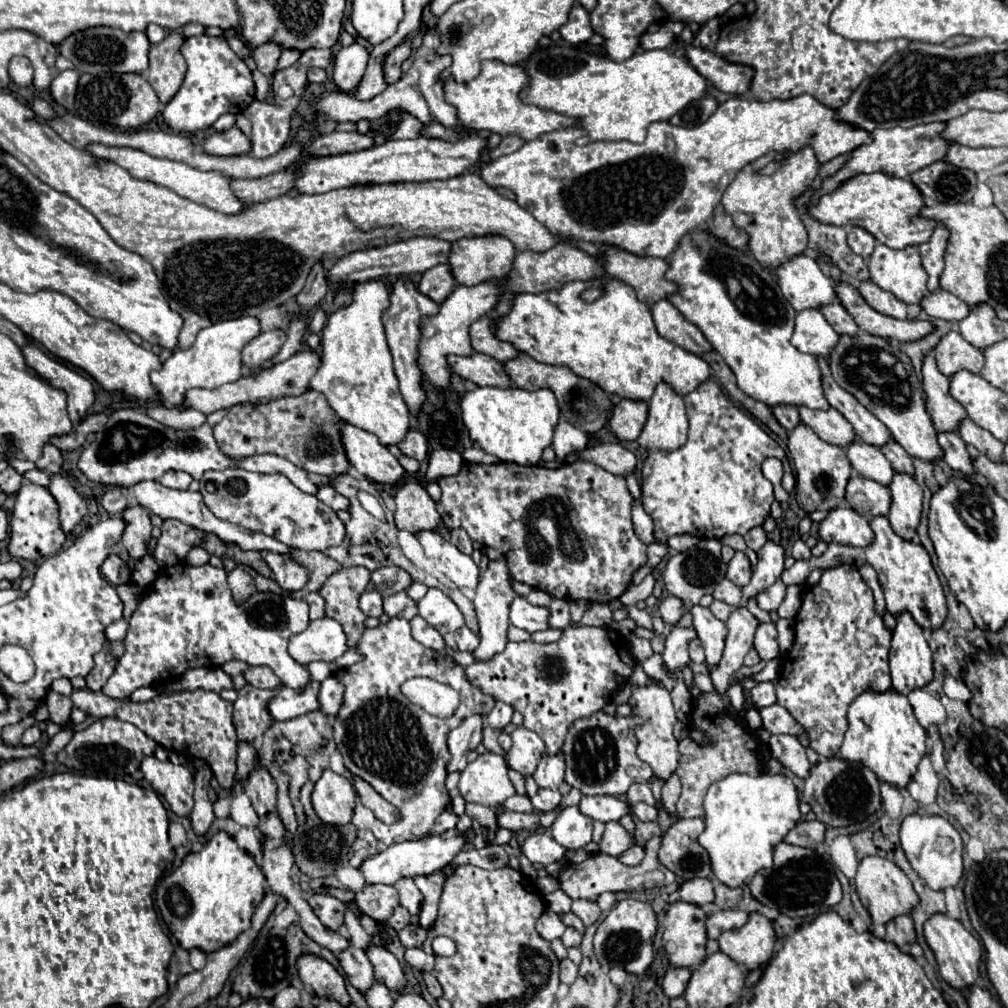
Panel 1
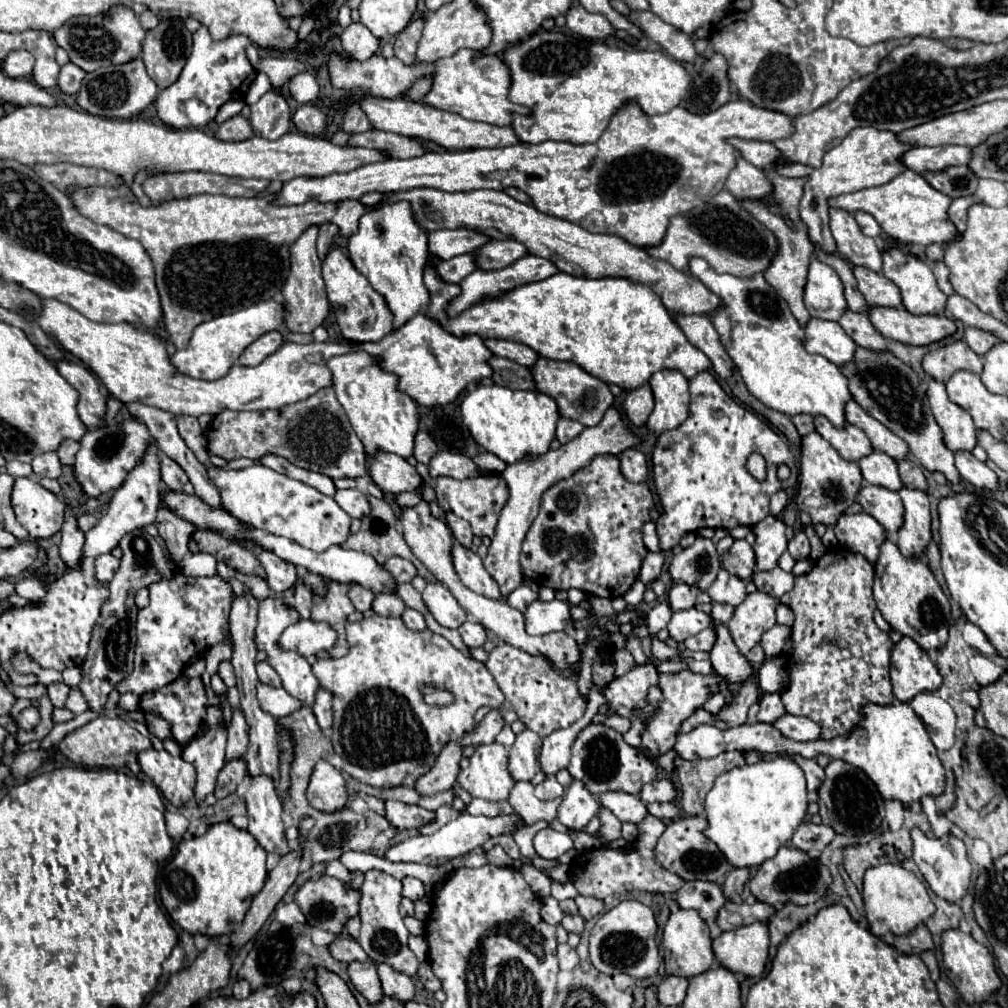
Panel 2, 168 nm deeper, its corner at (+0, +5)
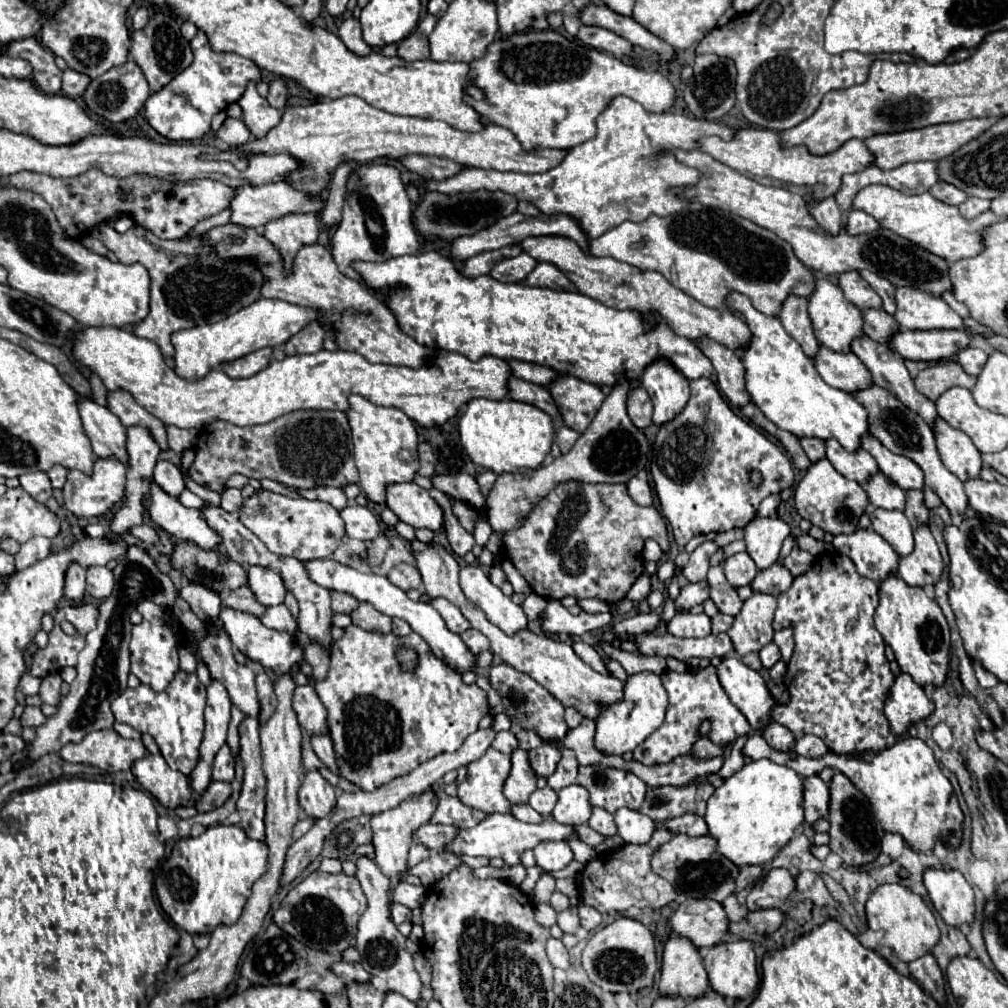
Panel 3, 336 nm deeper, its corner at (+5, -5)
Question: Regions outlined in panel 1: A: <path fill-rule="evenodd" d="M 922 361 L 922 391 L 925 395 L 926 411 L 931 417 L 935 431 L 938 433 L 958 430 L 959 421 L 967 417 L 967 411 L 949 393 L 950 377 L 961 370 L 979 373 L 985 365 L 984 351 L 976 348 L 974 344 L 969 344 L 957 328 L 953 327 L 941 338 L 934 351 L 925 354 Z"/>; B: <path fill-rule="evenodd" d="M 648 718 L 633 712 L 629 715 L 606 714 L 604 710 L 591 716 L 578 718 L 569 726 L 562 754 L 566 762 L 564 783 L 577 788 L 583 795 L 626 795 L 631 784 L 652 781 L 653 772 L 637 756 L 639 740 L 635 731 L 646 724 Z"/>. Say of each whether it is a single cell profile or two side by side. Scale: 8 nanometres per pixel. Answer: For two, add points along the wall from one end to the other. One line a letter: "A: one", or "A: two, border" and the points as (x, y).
A: two, border (934, 351), (933, 355), (936, 366), (949, 377)
B: one

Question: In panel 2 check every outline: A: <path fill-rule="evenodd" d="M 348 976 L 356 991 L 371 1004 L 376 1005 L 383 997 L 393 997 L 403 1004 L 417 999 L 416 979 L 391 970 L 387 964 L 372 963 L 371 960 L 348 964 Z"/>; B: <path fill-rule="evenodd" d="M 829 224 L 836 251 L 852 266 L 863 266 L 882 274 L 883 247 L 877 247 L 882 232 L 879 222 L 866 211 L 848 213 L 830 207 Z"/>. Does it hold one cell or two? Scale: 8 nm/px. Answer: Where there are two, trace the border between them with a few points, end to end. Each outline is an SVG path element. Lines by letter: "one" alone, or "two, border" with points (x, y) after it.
A: two, border (376, 964), (376, 973), (384, 995)
B: two, border (852, 213), (860, 229), (868, 236), (877, 239)

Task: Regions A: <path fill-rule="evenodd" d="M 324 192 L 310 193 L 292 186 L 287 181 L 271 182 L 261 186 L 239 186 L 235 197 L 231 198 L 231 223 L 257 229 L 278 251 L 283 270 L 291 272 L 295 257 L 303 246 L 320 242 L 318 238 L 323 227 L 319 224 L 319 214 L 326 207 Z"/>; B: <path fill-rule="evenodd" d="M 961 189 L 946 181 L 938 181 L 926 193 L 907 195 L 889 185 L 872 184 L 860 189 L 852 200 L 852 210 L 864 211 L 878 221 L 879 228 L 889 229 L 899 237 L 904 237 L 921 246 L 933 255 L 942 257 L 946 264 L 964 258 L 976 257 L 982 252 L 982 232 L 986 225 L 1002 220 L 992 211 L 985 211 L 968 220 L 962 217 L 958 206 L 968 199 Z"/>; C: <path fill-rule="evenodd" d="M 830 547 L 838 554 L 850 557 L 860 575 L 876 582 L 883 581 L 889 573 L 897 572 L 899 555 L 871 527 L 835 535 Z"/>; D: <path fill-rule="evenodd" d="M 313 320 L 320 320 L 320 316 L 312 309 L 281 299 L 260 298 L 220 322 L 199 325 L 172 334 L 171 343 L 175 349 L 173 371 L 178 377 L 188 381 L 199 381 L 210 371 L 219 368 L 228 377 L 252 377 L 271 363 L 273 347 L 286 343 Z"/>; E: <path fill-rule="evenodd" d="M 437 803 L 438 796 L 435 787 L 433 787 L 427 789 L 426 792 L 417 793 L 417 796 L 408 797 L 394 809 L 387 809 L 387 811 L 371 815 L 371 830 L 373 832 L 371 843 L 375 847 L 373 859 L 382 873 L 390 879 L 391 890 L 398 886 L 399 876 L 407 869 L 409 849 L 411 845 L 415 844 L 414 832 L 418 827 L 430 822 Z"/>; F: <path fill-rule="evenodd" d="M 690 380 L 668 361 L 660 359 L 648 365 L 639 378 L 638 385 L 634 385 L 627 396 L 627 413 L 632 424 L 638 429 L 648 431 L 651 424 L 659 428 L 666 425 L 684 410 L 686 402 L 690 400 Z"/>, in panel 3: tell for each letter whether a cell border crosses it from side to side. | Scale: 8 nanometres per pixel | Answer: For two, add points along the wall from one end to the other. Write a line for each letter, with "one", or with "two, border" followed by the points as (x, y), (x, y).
A: two, border (318, 216), (312, 212), (286, 214), (268, 222), (262, 228), (262, 232)
B: two, border (926, 192), (929, 192), (943, 202), (957, 206)
C: one
D: two, border (272, 348), (263, 346), (240, 358), (225, 362), (220, 367)
E: one
F: two, border (638, 385), (647, 392), (651, 401), (651, 420), (653, 423)

